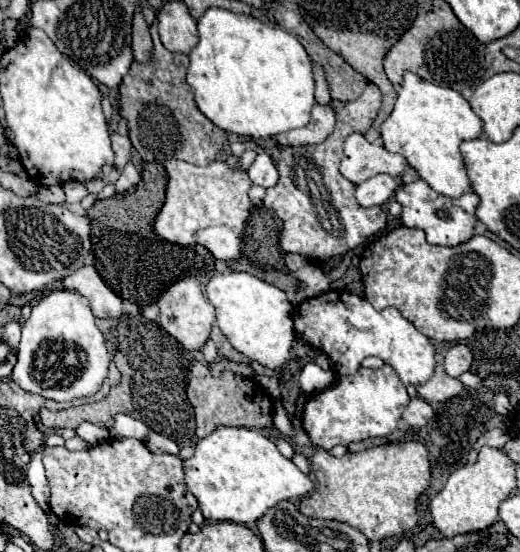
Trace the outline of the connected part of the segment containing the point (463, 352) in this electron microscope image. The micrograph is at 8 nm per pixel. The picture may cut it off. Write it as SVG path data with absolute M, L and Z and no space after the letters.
M454 344L448 348L446 356L444 356L444 368L446 374L452 378L458 378L460 374L464 374L472 364L472 352L468 350L468 346L464 344Z

